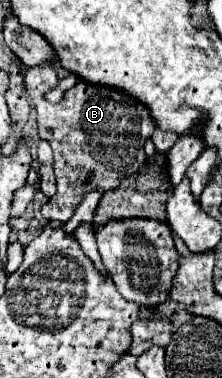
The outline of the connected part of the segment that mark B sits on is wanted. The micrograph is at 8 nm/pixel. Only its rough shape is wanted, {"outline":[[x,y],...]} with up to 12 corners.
{"outline":[[52,62],[28,68],[56,176],[40,208],[66,224],[86,192],[146,160],[156,126],[122,90],[80,80],[52,104]]}

